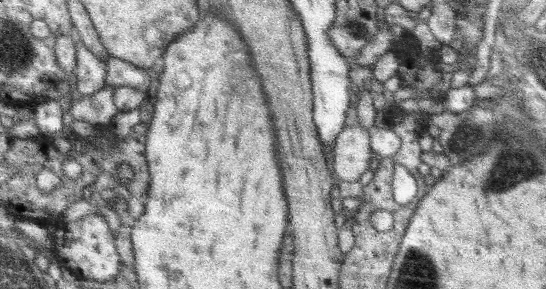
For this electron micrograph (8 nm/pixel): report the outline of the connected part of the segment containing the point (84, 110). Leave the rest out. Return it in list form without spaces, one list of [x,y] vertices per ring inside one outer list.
[[[106,86],[91,96],[83,95],[81,98],[72,99],[71,115],[77,121],[86,121],[98,128],[107,126],[118,113],[112,99],[113,91],[113,86]]]

